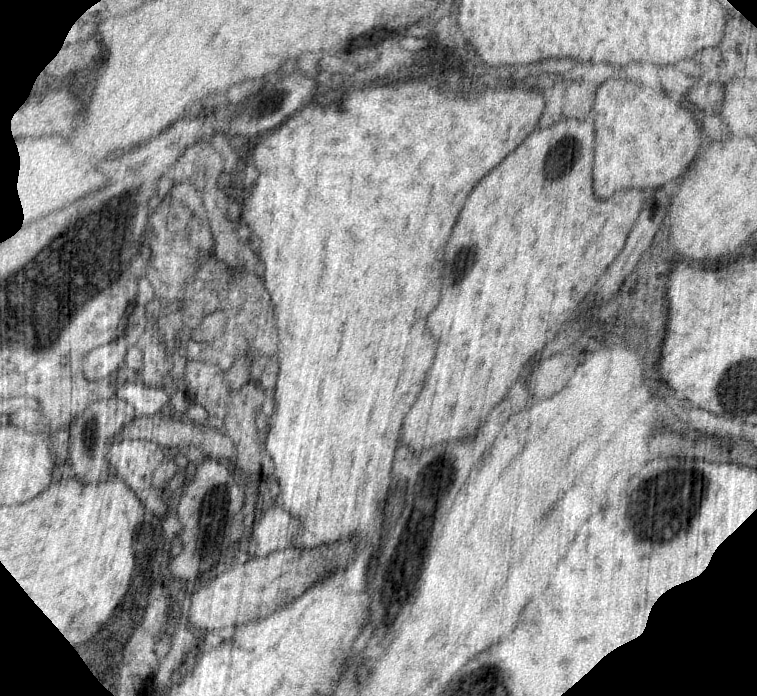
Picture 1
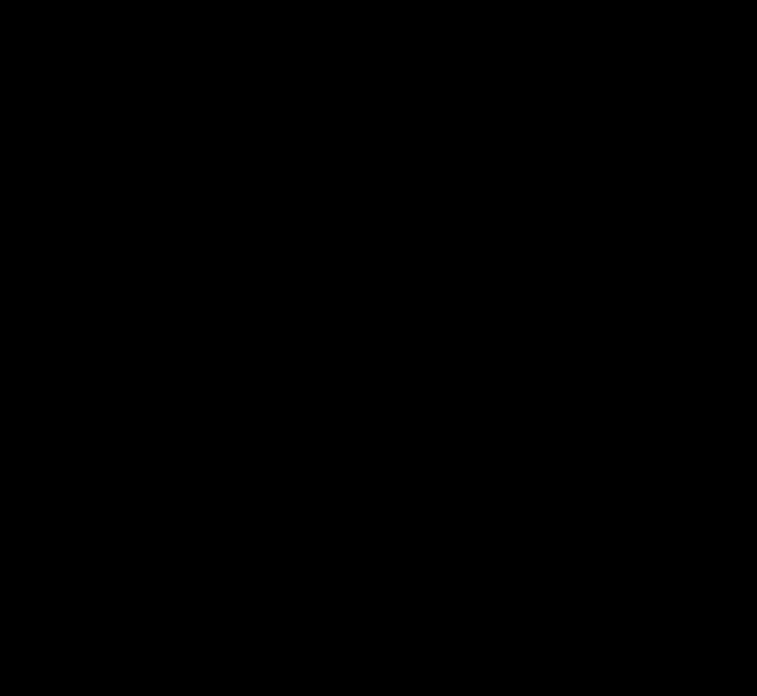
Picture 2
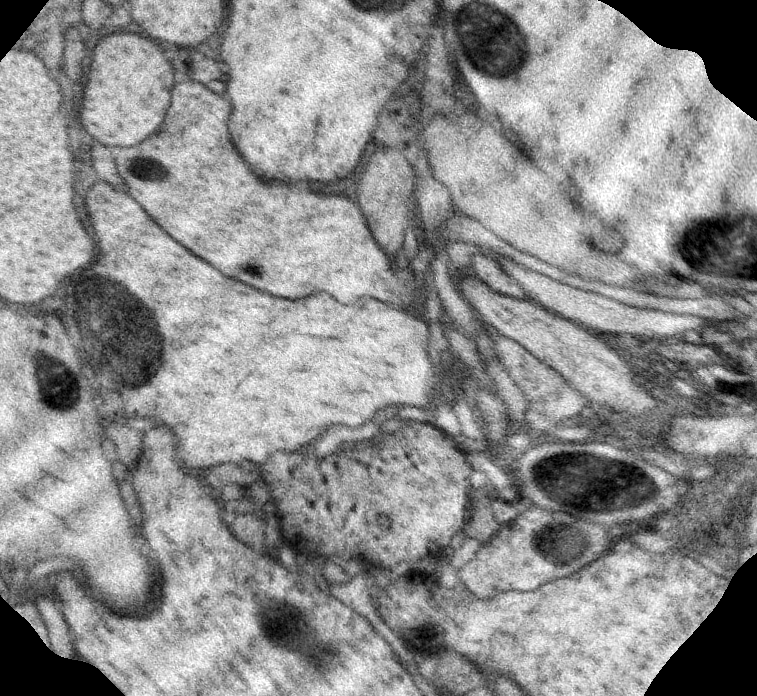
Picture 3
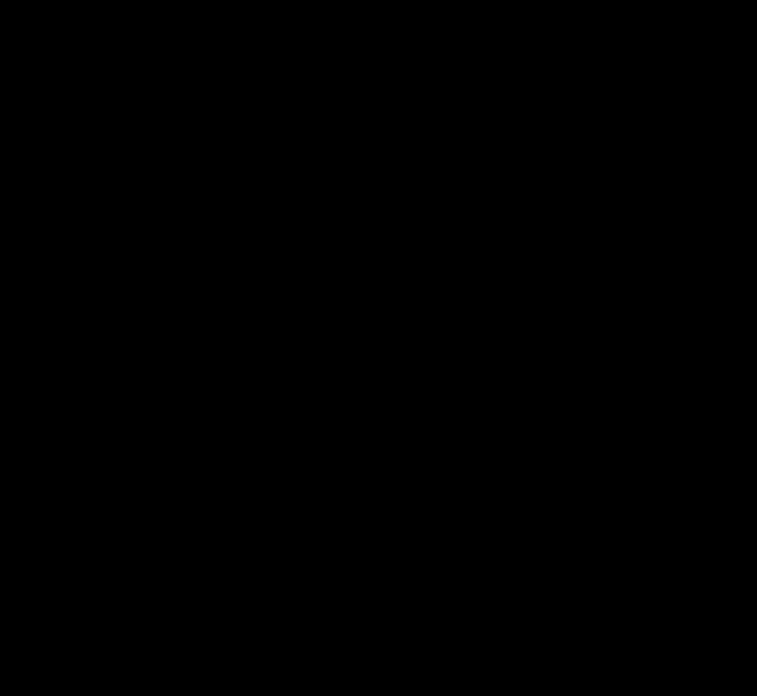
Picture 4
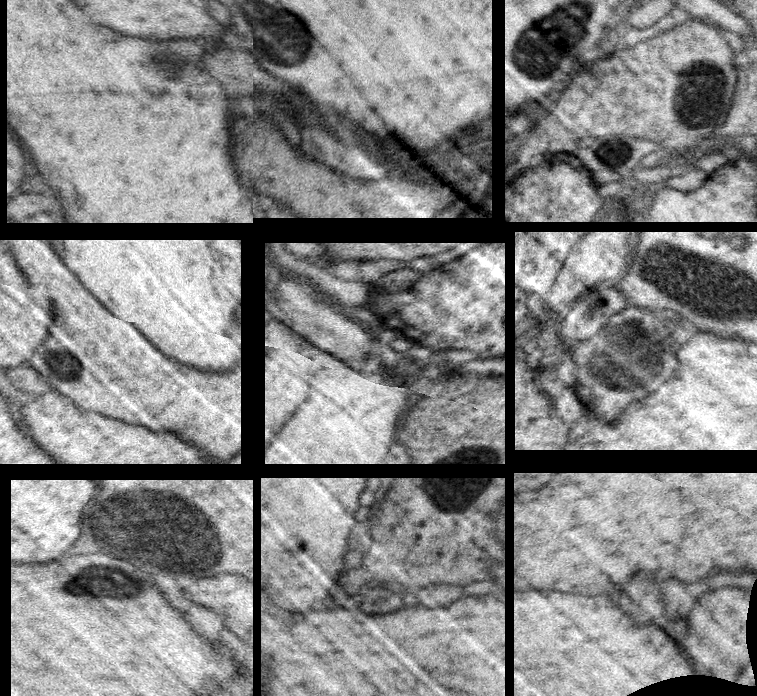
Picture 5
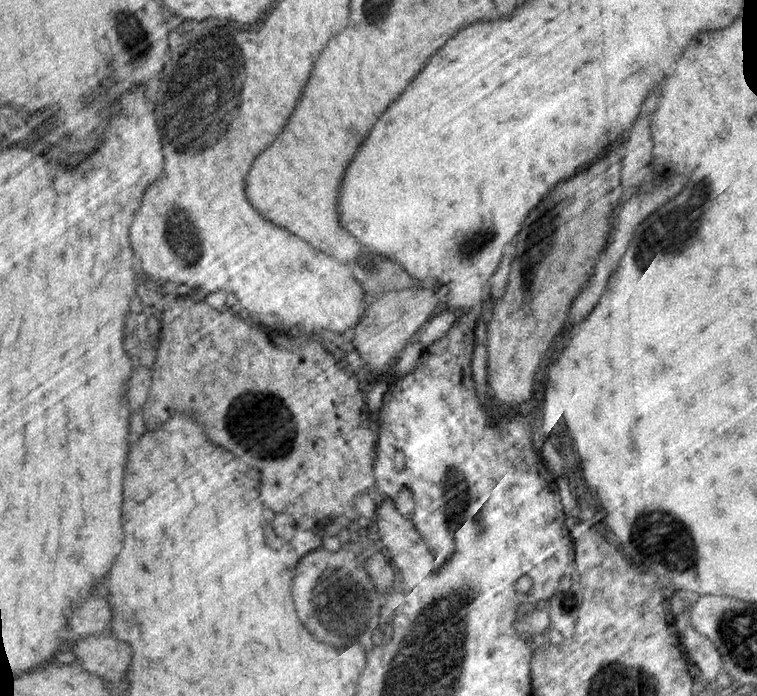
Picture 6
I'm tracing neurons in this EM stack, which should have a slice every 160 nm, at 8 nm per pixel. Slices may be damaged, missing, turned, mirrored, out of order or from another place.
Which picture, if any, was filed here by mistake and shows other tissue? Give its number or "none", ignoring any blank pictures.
none

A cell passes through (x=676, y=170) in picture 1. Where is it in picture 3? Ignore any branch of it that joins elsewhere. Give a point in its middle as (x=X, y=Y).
(x=128, y=94)

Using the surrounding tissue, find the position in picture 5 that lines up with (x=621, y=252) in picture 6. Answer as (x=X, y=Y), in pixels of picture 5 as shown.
(x=277, y=80)

